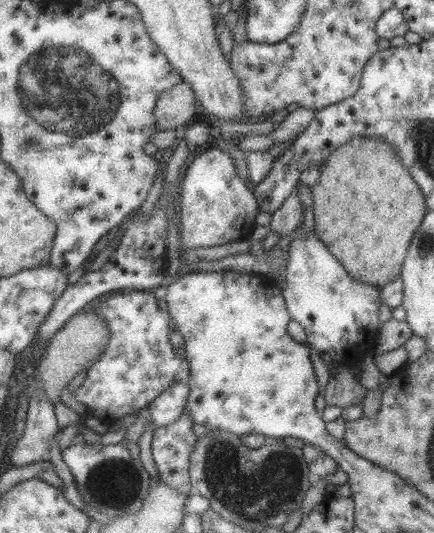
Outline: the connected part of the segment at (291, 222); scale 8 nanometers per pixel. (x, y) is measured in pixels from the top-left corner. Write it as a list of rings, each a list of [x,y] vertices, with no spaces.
[[[291,192],[279,209],[271,214],[268,231],[278,233],[278,239],[293,232],[296,225],[303,223],[304,209],[298,198],[298,193]]]

